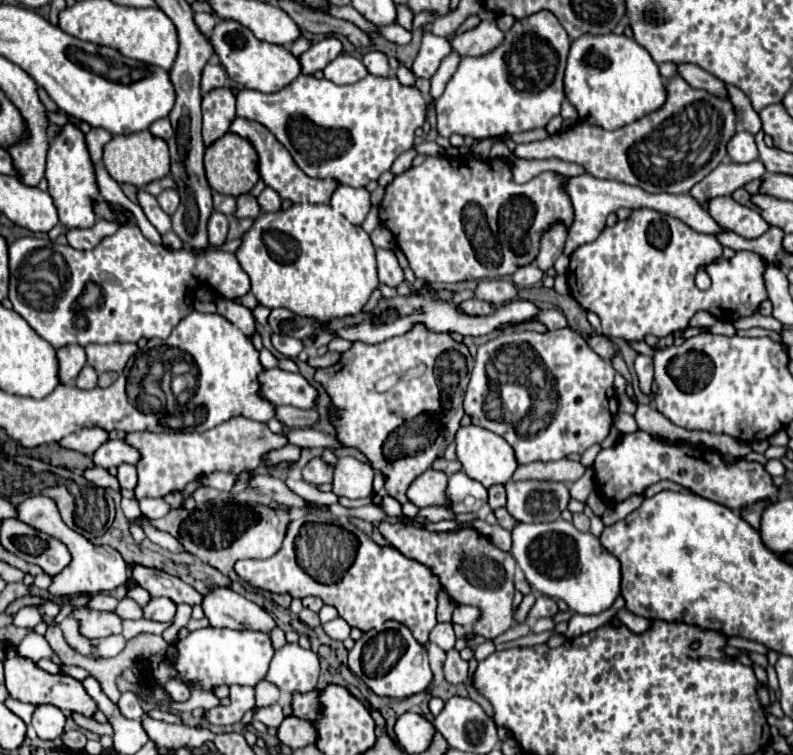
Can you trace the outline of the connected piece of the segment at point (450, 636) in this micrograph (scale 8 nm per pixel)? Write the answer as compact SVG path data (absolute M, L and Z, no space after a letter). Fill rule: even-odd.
M436 624L430 632L430 642L440 646L444 652L452 650L454 648L454 642L456 642L456 636L454 636L454 630L452 630L452 624Z

